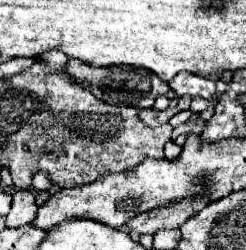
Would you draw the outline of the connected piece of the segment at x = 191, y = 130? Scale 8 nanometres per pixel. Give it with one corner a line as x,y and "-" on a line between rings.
199,120
196,123
191,123
187,121
186,123
183,123
175,128
173,128
172,131
172,137
171,141
174,141
178,135
181,134
201,134
202,131
204,130
204,127
206,125
206,121

